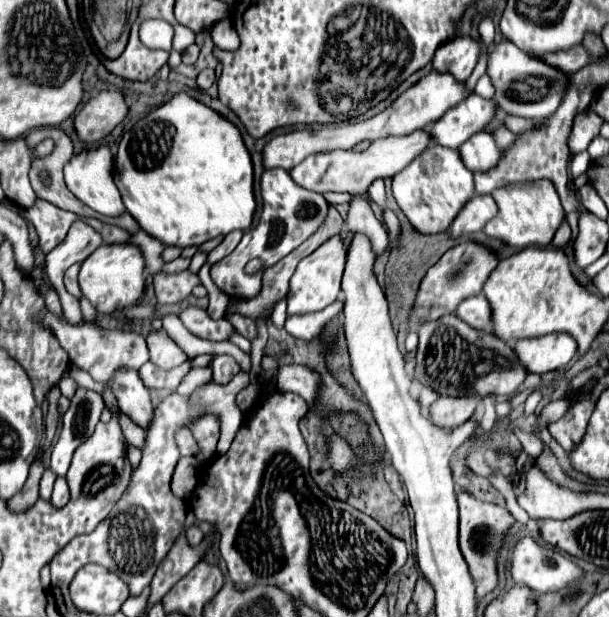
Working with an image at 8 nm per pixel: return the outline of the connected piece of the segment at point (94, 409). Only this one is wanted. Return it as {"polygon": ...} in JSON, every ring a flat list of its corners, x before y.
{"polygon":[[78,387,70,409,62,415,62,433,50,457,50,471,54,471,56,477,66,475,76,445,84,443,92,435,96,423,100,421,102,409,104,401,98,393]]}

